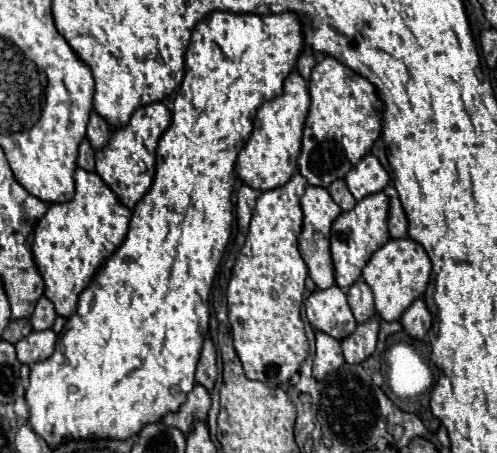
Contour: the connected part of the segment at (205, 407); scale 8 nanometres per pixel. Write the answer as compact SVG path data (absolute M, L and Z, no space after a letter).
M196 384L194 390L188 394L188 400L180 406L180 410L164 416L164 424L178 428L184 436L188 436L198 420L206 420L208 410L210 410L210 394L206 388L200 388L200 384Z

